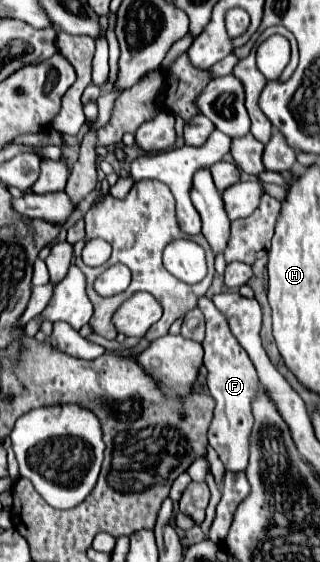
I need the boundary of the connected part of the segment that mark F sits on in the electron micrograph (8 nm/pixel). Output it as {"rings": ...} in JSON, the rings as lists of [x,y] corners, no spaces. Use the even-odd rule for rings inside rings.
{"rings":[[[201,297],[199,309],[203,311],[205,323],[207,323],[207,331],[203,339],[205,367],[209,371],[207,385],[209,385],[211,397],[215,399],[215,417],[207,433],[209,445],[219,453],[227,471],[245,471],[249,465],[249,437],[251,437],[251,427],[253,427],[251,403],[261,393],[259,377],[247,351],[233,337],[225,315],[213,305],[213,301],[207,297]]]}

